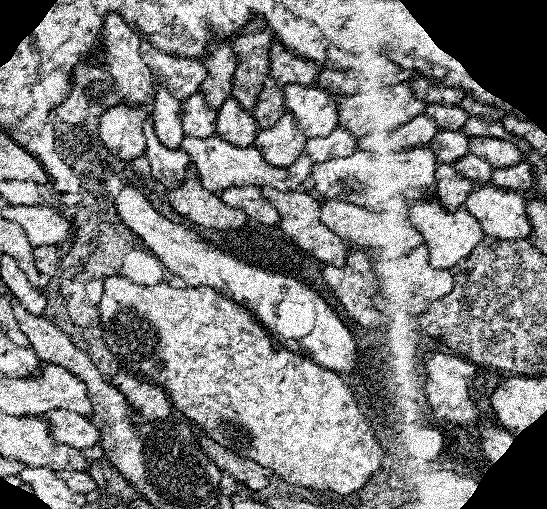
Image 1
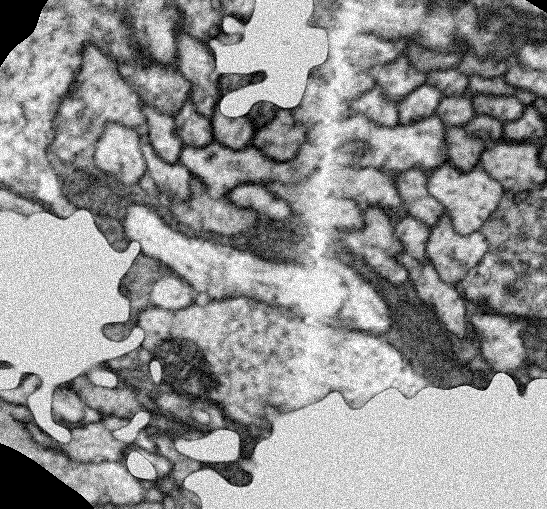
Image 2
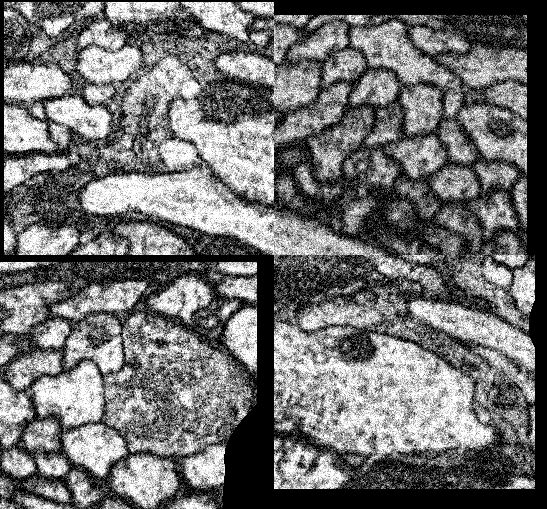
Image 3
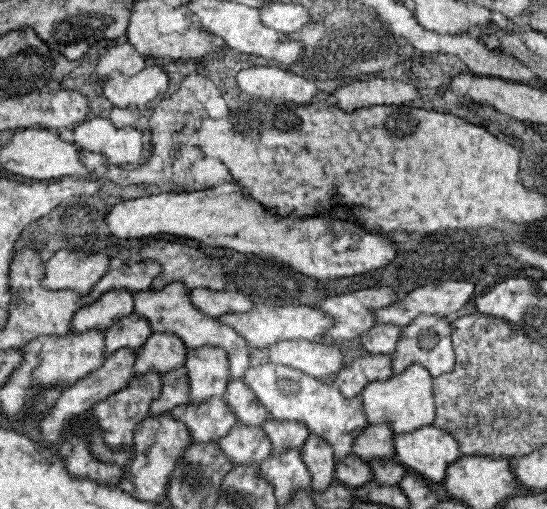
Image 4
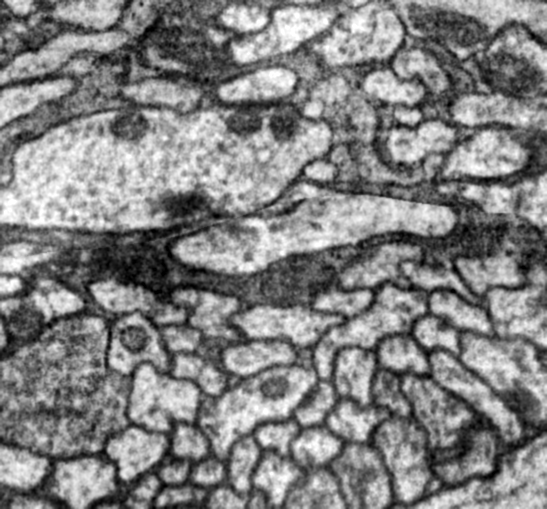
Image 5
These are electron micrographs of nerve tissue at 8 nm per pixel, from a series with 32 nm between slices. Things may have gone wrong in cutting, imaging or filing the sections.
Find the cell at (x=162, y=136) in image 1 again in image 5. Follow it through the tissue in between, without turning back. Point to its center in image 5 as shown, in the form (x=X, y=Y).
(x=458, y=314)

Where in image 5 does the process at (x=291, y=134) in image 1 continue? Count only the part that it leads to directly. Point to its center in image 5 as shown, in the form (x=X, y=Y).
(x=354, y=370)

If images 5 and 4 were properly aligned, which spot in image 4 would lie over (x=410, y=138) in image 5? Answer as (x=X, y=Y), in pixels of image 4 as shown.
(x=122, y=137)

